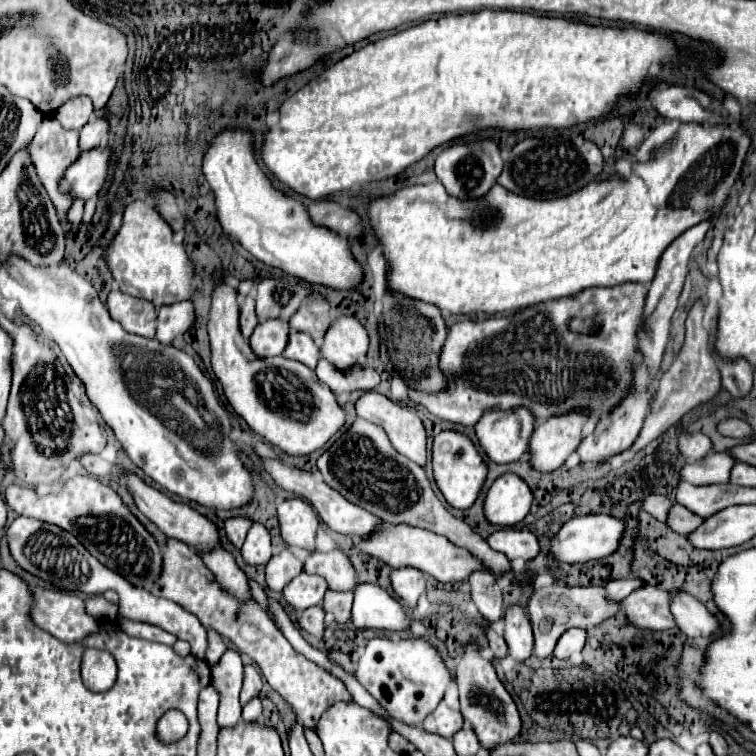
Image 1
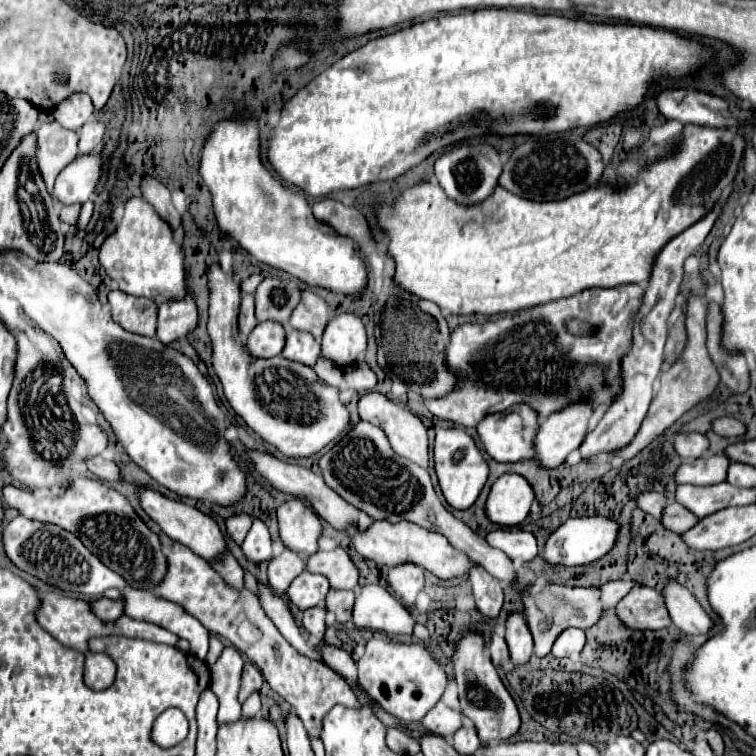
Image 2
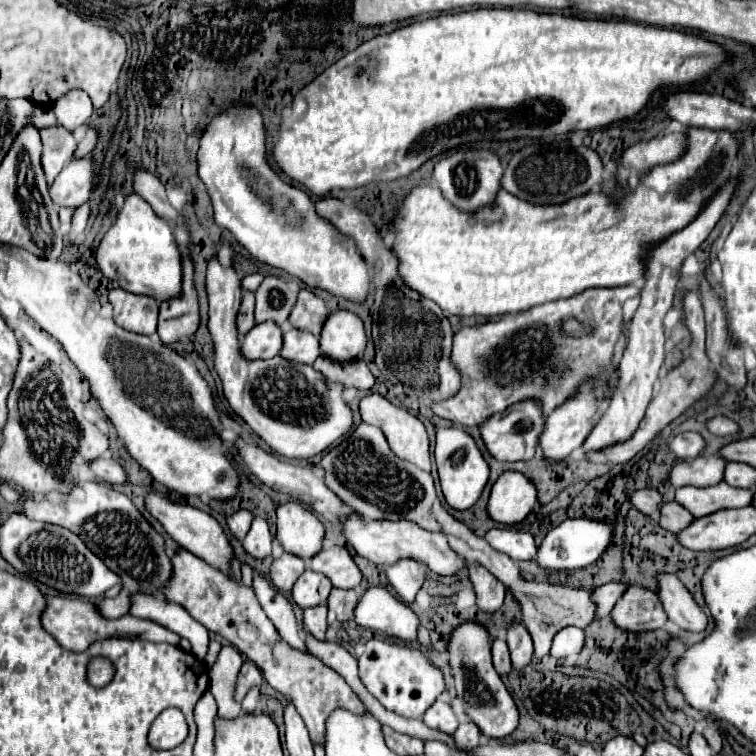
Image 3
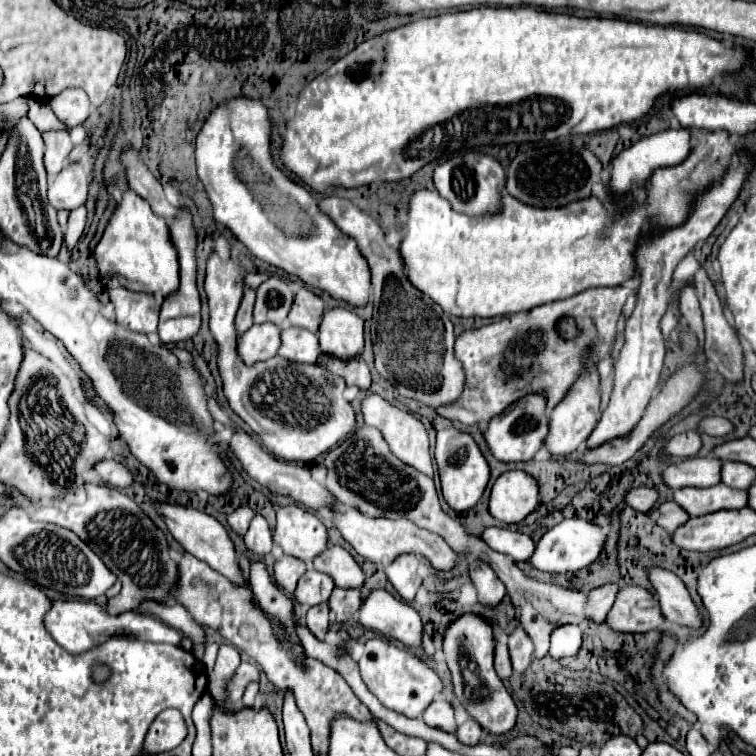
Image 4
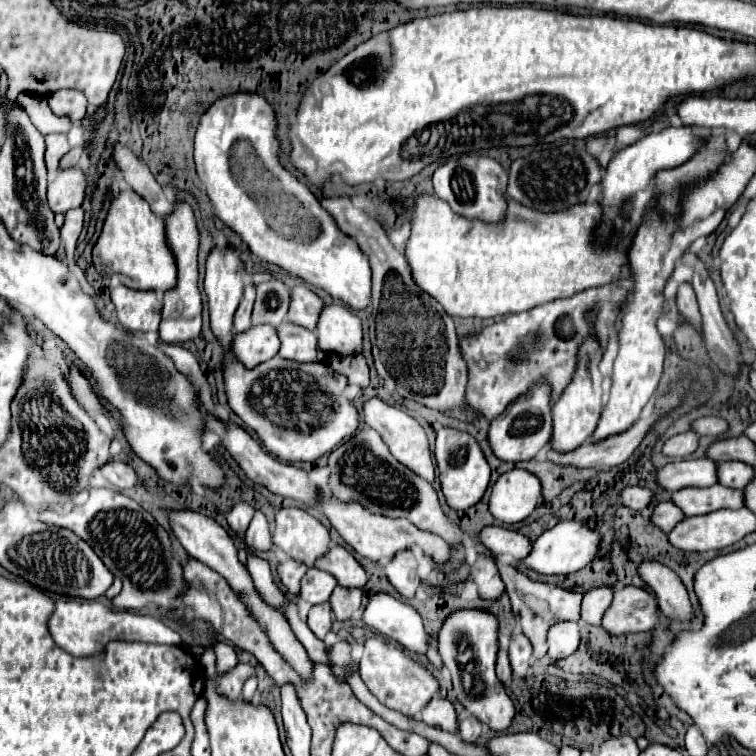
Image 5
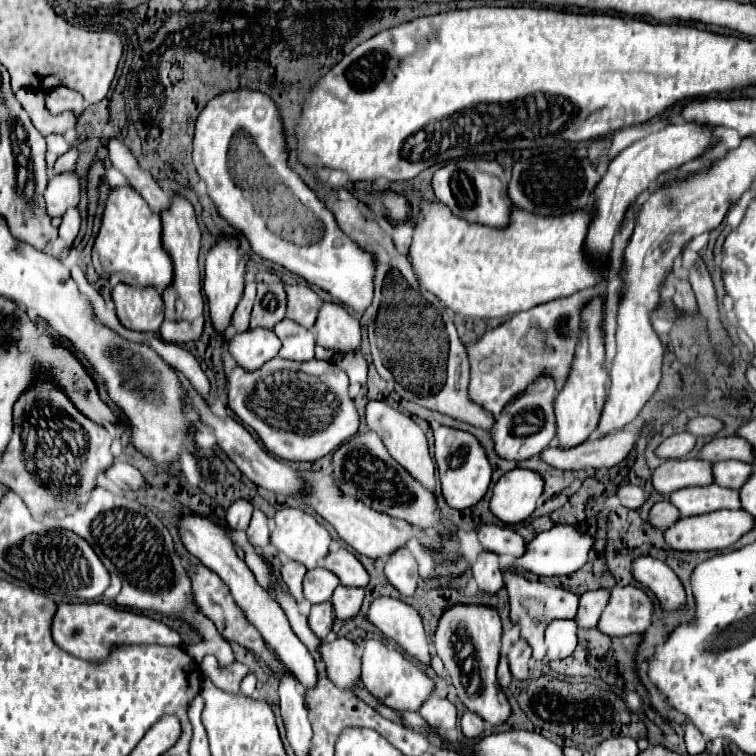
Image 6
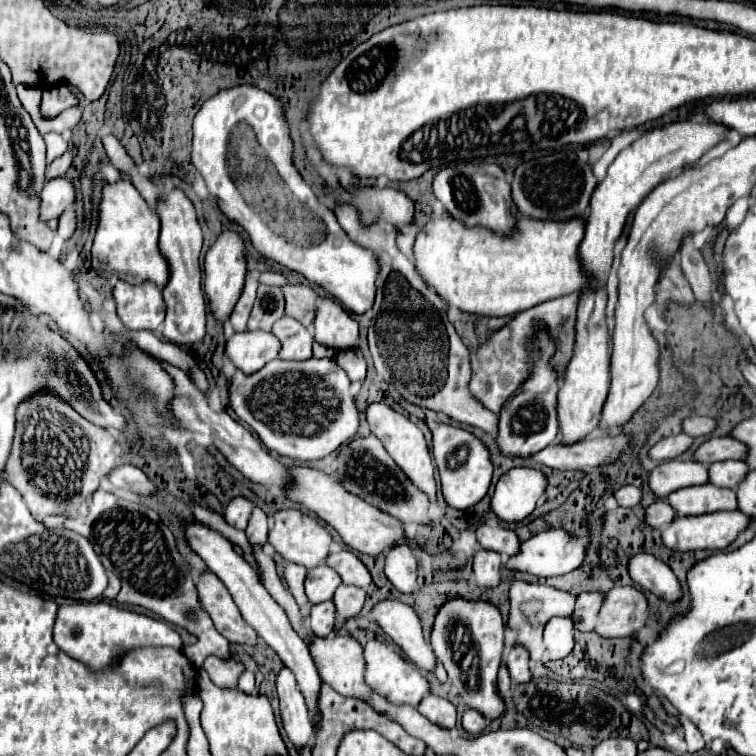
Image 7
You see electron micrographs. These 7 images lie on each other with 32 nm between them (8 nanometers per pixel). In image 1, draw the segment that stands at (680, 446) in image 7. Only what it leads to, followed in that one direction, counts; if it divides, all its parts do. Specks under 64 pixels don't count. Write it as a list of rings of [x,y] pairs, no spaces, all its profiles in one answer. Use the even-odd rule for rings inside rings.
[[[682,434],[678,438],[678,450],[686,460],[700,460],[712,448],[712,442],[706,434]]]

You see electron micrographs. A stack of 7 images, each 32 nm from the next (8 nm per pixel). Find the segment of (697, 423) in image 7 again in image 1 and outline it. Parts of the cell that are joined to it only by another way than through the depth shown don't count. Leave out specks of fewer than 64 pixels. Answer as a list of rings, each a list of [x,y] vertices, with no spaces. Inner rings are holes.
[[[726,418],[718,422],[718,432],[722,436],[732,436],[732,438],[746,438],[752,430],[744,420],[738,418]]]

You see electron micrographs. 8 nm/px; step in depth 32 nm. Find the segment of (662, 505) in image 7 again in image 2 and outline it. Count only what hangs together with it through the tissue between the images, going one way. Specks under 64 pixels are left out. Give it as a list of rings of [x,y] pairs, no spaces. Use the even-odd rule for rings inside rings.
[[[672,502],[672,504],[668,504],[666,508],[664,508],[664,516],[662,516],[662,526],[664,528],[668,528],[670,532],[676,532],[676,534],[680,534],[680,532],[686,532],[688,528],[692,528],[692,524],[696,524],[696,516],[692,514],[692,512],[688,512],[682,504],[678,504],[678,502]]]

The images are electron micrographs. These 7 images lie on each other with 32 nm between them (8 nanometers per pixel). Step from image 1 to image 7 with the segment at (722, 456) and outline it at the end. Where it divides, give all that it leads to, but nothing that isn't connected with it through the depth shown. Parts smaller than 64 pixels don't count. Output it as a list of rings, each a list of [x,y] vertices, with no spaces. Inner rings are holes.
[[[666,460],[658,464],[648,476],[648,488],[656,498],[666,498],[674,490],[706,482],[706,464],[694,460]]]

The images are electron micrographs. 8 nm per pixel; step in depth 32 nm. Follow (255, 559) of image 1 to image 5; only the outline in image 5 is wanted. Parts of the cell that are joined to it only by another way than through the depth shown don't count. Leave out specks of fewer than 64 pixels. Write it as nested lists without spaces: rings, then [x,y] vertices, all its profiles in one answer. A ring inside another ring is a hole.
[[[256,510],[254,512],[254,518],[246,530],[246,542],[248,546],[252,546],[256,552],[264,552],[272,546],[272,540],[270,540],[270,530],[268,530],[268,520],[266,516]]]

